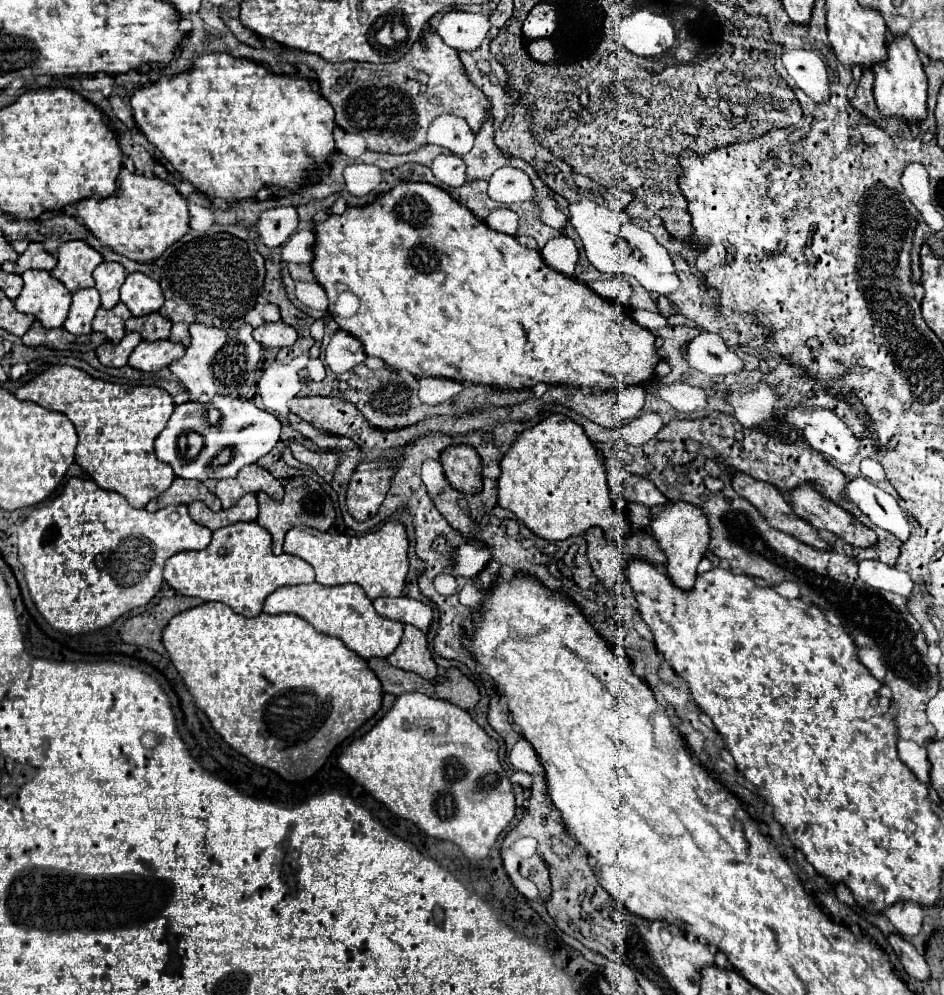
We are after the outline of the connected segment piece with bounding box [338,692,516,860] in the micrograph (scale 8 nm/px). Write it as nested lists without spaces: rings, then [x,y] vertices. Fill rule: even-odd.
[[[420,692],[398,696],[394,706],[368,734],[342,750],[338,766],[376,800],[386,804],[390,812],[414,822],[428,836],[458,844],[470,860],[486,858],[502,830],[514,818],[516,804],[512,784],[498,762],[498,742],[488,736],[468,712]]]

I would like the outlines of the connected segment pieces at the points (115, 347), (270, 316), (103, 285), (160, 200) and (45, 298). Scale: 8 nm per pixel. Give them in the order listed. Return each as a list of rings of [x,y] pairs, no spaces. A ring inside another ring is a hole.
[[[126,332],[126,336],[118,342],[118,344],[112,344],[112,342],[104,342],[100,348],[98,348],[98,354],[100,354],[100,360],[102,364],[106,366],[124,366],[128,364],[128,358],[132,354],[132,350],[142,342],[140,334],[138,332]]]
[[[256,304],[246,316],[244,320],[250,324],[250,326],[260,326],[264,322],[278,322],[280,320],[280,312],[274,304]]]
[[[102,262],[94,270],[96,288],[102,296],[102,308],[110,310],[120,300],[120,286],[126,280],[126,270],[118,262]]]
[[[126,168],[118,174],[116,192],[108,198],[84,198],[76,204],[78,220],[108,248],[134,260],[152,262],[170,244],[180,240],[188,228],[188,202],[174,184],[144,174],[132,174]]]
[[[26,270],[22,278],[24,288],[14,300],[16,310],[34,314],[44,324],[44,328],[62,326],[70,310],[72,294],[68,288],[46,270]]]

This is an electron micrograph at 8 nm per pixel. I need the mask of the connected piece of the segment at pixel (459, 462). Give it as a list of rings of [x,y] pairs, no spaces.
[[[468,444],[448,446],[440,454],[440,462],[444,466],[444,474],[452,488],[474,494],[482,488],[482,460],[476,448]]]

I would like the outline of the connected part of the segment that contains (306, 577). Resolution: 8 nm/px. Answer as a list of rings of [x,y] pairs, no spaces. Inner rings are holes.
[[[236,522],[212,534],[208,548],[198,552],[174,554],[164,566],[164,580],[184,596],[196,596],[204,602],[216,600],[234,612],[254,618],[262,612],[262,604],[270,592],[280,586],[314,582],[314,568],[292,554],[272,554],[272,538],[268,530],[256,522]]]

